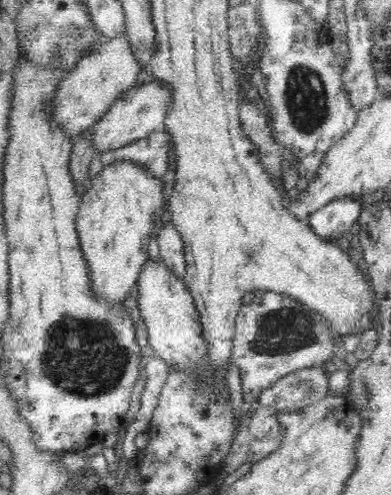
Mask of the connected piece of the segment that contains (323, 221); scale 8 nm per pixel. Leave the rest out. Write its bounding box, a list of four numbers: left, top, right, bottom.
[308,194,366,241]

